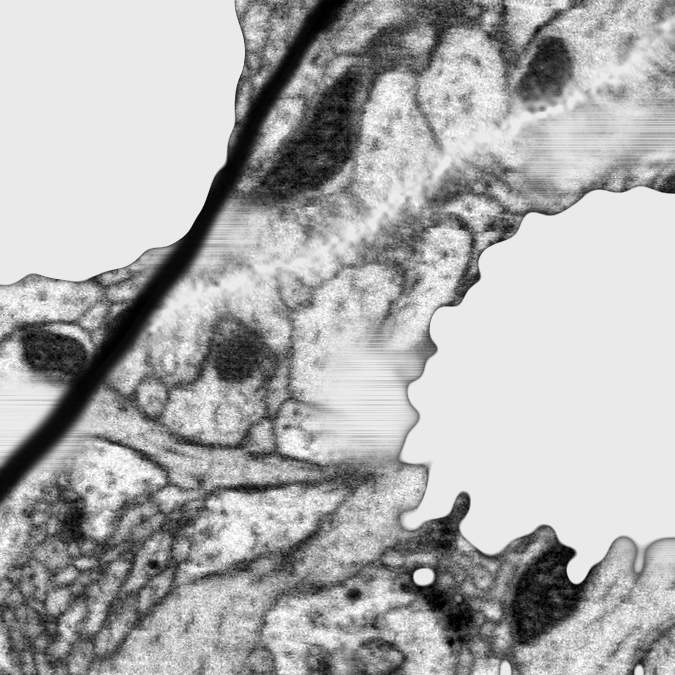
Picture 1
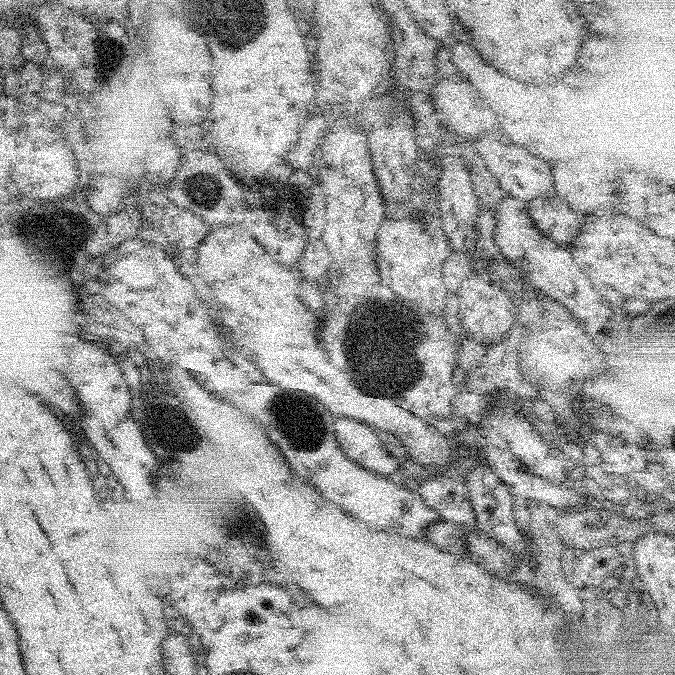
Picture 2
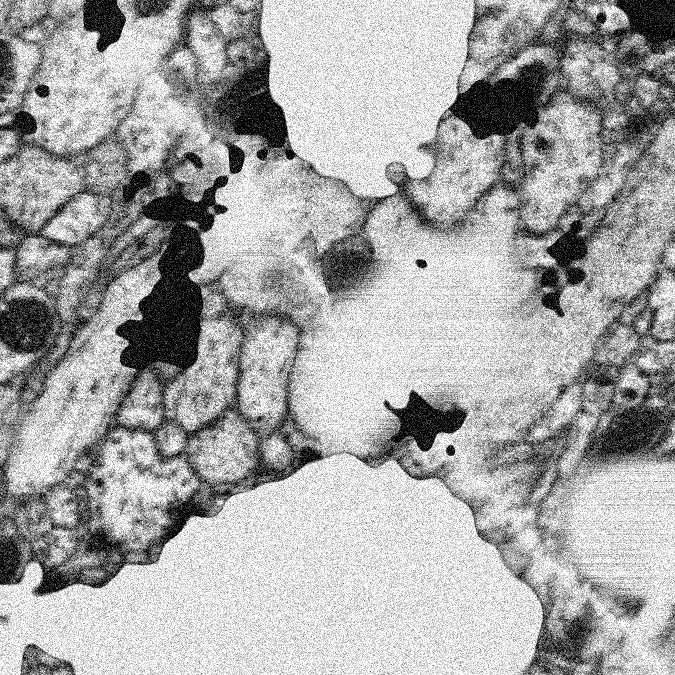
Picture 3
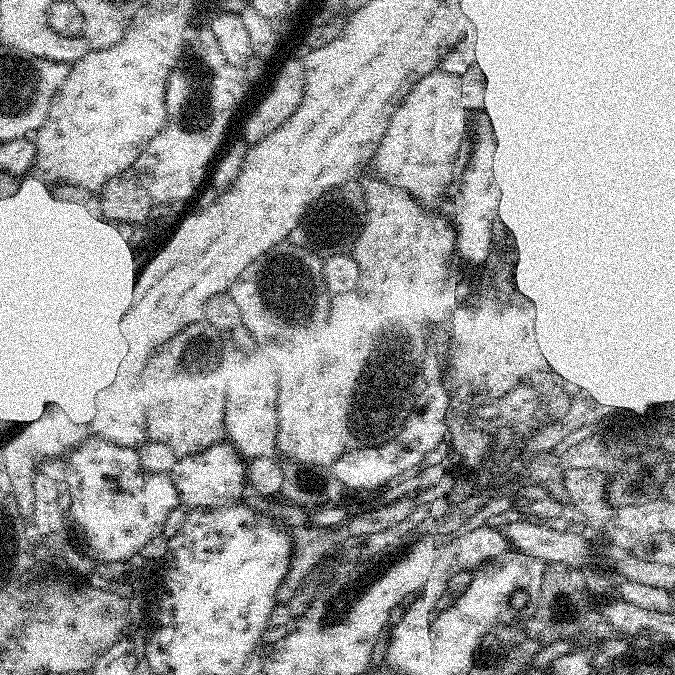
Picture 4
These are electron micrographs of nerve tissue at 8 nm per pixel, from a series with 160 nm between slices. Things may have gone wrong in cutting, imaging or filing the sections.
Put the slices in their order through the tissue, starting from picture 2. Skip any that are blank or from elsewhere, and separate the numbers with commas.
2, 1, 3, 4

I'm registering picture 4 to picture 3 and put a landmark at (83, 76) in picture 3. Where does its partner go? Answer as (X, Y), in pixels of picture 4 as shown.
(118, 94)

